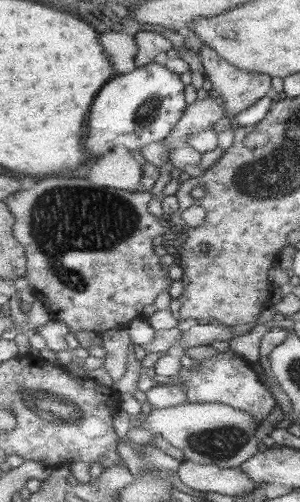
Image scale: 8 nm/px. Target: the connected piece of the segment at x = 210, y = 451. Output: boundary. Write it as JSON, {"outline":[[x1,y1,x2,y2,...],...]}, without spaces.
{"outline":[[188,402,168,409,152,408,142,426,180,449,186,461,239,468,260,451,254,437,259,424,250,414,231,405]]}

